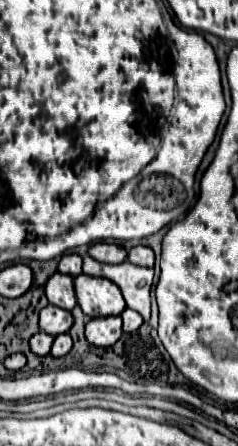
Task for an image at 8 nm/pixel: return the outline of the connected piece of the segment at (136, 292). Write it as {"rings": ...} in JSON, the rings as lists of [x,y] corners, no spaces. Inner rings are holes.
{"rings":[[[91,256],[83,258],[83,274],[89,276],[105,276],[111,282],[115,282],[129,308],[137,310],[145,320],[149,320],[151,314],[151,284],[153,284],[153,268],[137,266],[131,262],[121,264],[101,264],[95,262]]]}

